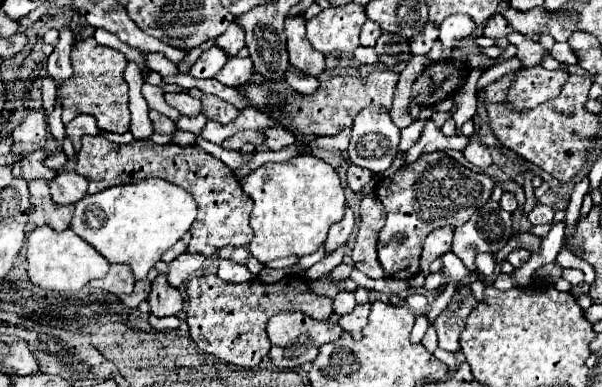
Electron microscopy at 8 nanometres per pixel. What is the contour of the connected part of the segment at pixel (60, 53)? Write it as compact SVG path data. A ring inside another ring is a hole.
M64 25L60 29L60 39L58 45L54 47L54 53L48 57L48 75L56 79L56 83L60 85L62 79L72 75L72 67L70 67L70 49L74 45L74 35L70 31L68 25Z

